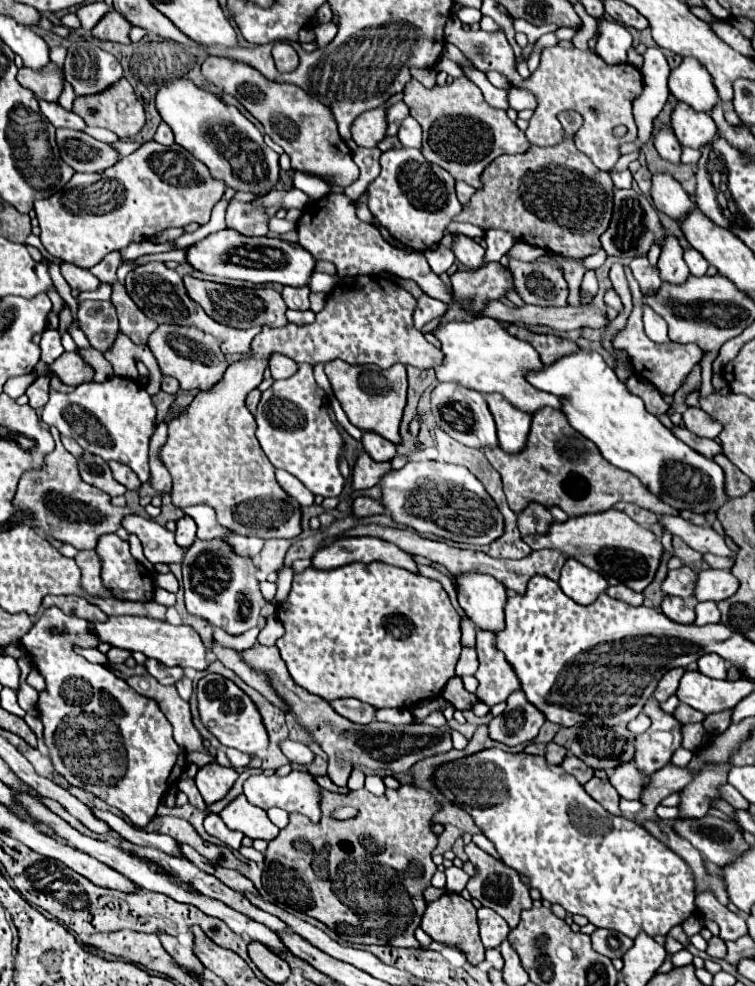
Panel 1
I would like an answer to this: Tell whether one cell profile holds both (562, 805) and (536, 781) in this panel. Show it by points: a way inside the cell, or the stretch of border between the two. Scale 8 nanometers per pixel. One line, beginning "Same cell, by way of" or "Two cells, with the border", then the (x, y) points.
Same cell, by way of (557, 798)

